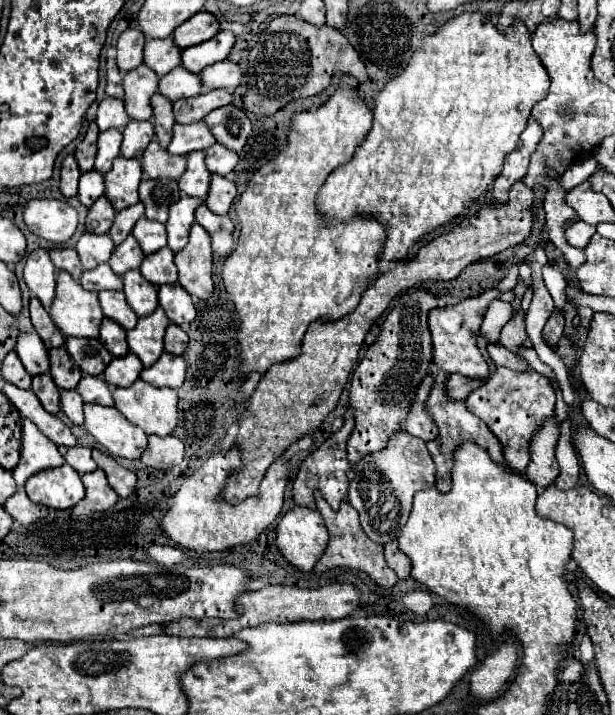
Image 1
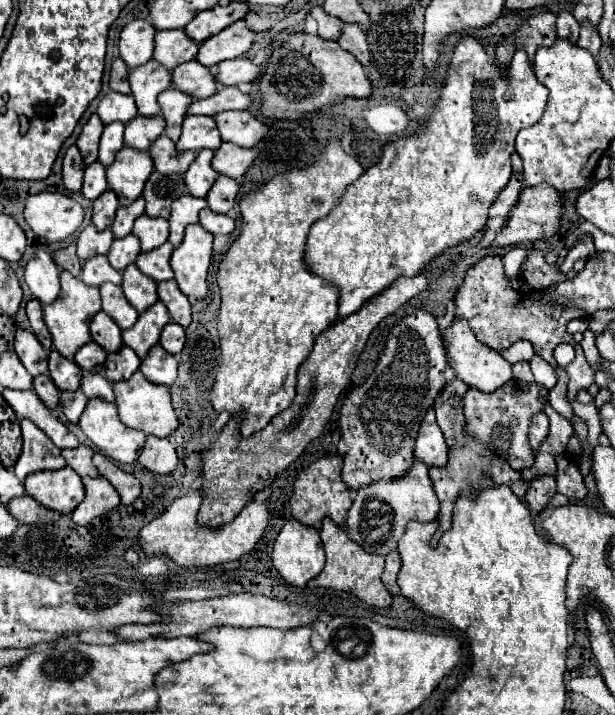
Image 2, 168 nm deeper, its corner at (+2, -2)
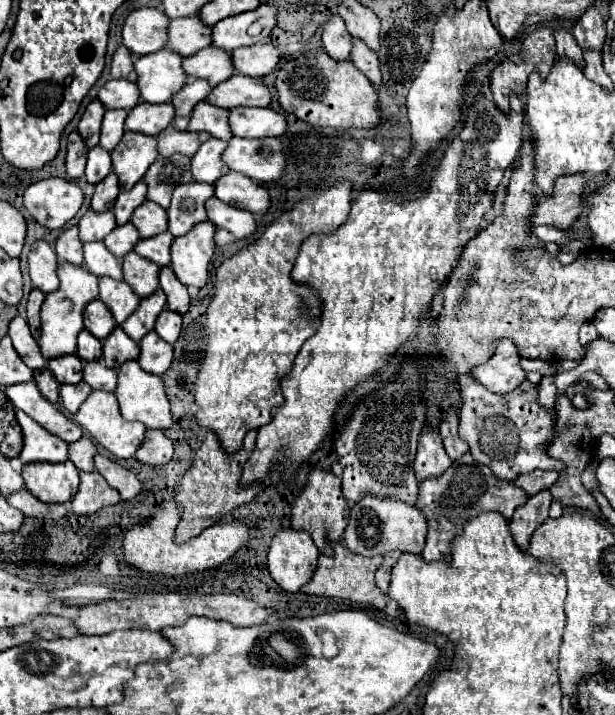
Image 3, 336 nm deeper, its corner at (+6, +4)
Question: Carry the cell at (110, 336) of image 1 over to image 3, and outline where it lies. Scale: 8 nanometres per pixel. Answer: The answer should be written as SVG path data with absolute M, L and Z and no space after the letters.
M94 299L92 303L86 305L84 309L84 327L100 341L104 341L116 327L116 319L112 317L110 309L100 301L100 299Z

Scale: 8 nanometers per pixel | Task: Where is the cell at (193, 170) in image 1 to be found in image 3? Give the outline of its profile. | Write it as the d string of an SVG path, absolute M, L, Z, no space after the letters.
M208 139L200 145L196 155L192 157L192 177L200 183L216 183L224 173L228 173L228 167L220 161L220 153L224 151L226 141Z

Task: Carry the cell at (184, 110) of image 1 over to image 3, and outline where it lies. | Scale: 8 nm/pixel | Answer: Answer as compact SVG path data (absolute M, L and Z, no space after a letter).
M232 75L224 83L216 85L212 93L206 97L210 105L216 107L268 107L270 103L270 91L256 79L244 77L244 75Z

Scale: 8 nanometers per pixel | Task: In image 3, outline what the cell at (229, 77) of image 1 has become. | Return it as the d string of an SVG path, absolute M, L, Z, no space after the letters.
M250 45L244 49L234 49L232 53L232 67L236 73L260 79L264 75L268 75L270 71L274 71L274 67L278 65L282 53L272 47L272 45Z

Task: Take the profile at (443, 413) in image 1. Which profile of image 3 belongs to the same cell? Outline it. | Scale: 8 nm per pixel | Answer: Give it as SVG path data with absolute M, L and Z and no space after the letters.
M464 453L456 459L450 469L440 477L428 477L418 485L418 503L420 509L428 515L428 537L422 557L426 561L446 559L450 553L450 541L462 533L462 523L470 517L480 515L482 511L500 511L504 517L512 519L516 505L524 505L528 499L526 491L510 481L500 481L494 477L492 469L474 461L470 453Z

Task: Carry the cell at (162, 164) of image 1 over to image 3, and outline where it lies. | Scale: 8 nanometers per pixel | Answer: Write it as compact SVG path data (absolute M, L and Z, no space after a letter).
M168 125L156 139L158 139L158 155L160 157L172 157L174 153L192 157L198 151L198 147L208 139L208 135L178 131L172 125Z

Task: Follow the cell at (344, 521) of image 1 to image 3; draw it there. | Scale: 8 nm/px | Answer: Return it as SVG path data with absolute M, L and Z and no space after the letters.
M330 541L330 543L332 543L330 547L332 547L334 555L320 553L318 567L316 567L312 579L302 587L302 591L310 593L310 595L342 597L342 599L350 599L356 603L374 605L376 609L382 609L384 613L394 617L398 613L398 603L394 599L390 599L386 593L382 593L374 583L374 573L382 565L382 557L364 557L358 553L352 553L342 541Z

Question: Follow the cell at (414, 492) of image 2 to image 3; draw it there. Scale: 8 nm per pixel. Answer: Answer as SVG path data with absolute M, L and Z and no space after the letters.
M370 495L370 497L362 497L358 503L350 507L350 519L344 529L342 541L354 553L360 553L366 557L384 555L394 549L412 551L418 555L422 553L426 533L428 533L426 515L416 505L408 505L398 499L378 499Z

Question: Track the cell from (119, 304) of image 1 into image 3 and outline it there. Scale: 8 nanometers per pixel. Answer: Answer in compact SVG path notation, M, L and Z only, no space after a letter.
M110 277L100 279L100 299L112 311L118 325L122 325L126 321L126 317L130 317L132 311L136 311L138 303L140 303L140 297L136 297L136 293L132 293L132 289L128 287L126 281L114 281Z

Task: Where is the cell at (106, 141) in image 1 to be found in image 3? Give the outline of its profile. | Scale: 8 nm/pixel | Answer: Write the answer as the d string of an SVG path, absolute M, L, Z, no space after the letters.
M122 109L104 113L102 133L100 133L100 147L102 149L112 151L118 145L118 141L124 135L124 119L126 119L126 111L122 111Z

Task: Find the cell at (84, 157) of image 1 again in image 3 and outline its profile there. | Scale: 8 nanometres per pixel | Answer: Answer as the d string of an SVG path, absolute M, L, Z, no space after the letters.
M92 101L86 107L86 113L82 115L80 123L78 123L78 133L84 139L84 143L88 145L88 149L98 145L98 137L100 137L100 125L102 125L102 117L104 117L104 107L100 105L100 101Z

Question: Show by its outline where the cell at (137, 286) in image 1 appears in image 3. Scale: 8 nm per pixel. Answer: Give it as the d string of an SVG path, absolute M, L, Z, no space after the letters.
M134 251L124 257L124 281L138 297L148 297L158 289L160 267L148 259L142 259Z

